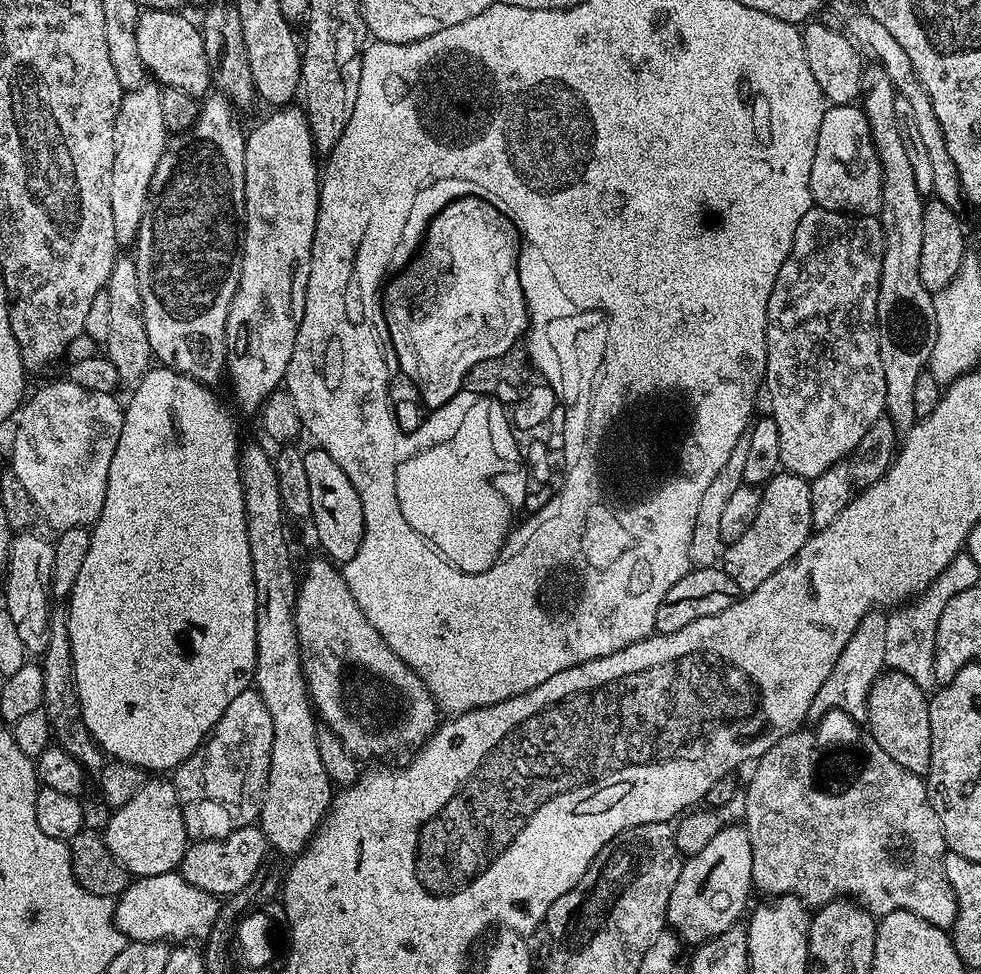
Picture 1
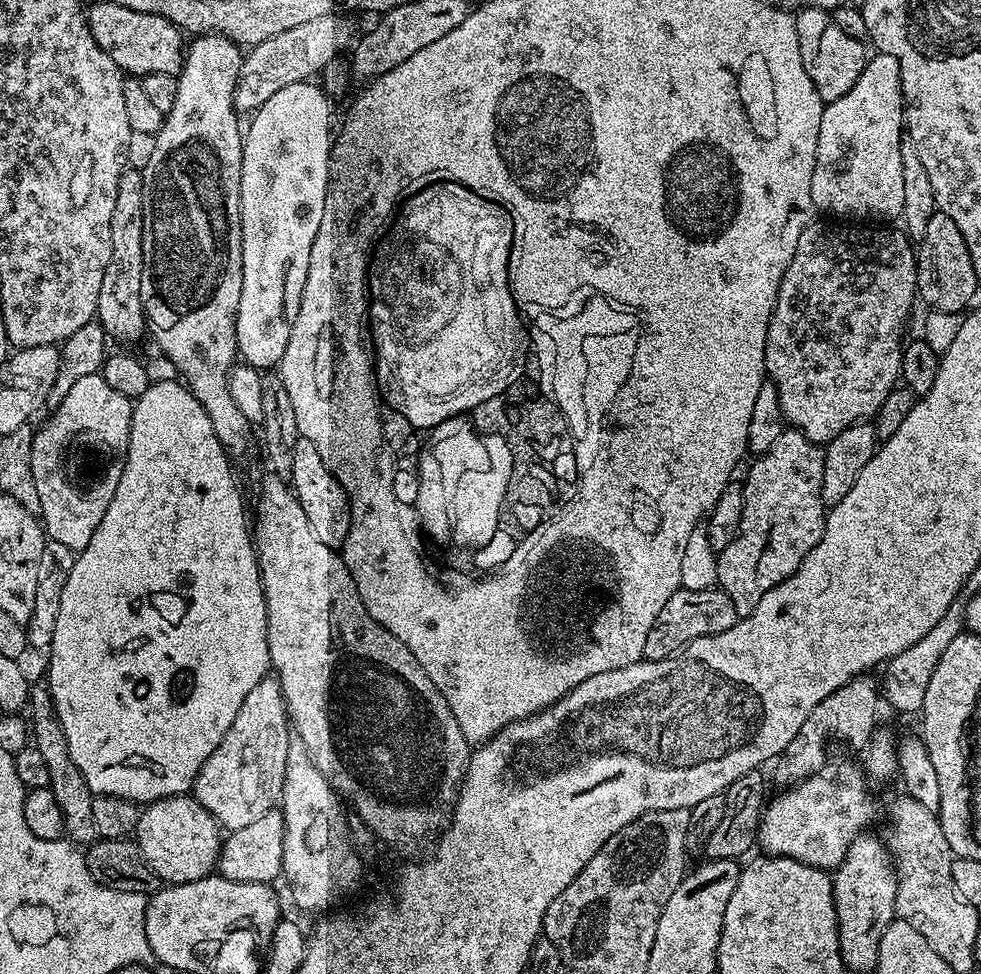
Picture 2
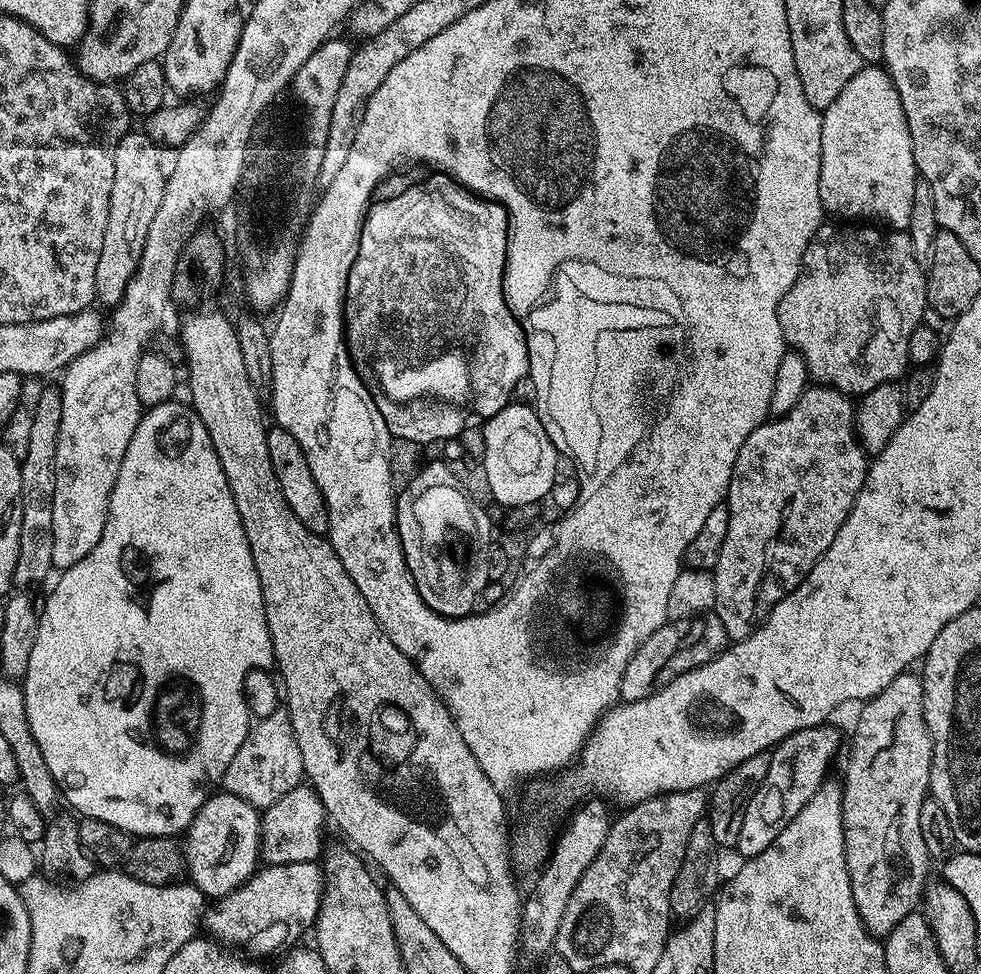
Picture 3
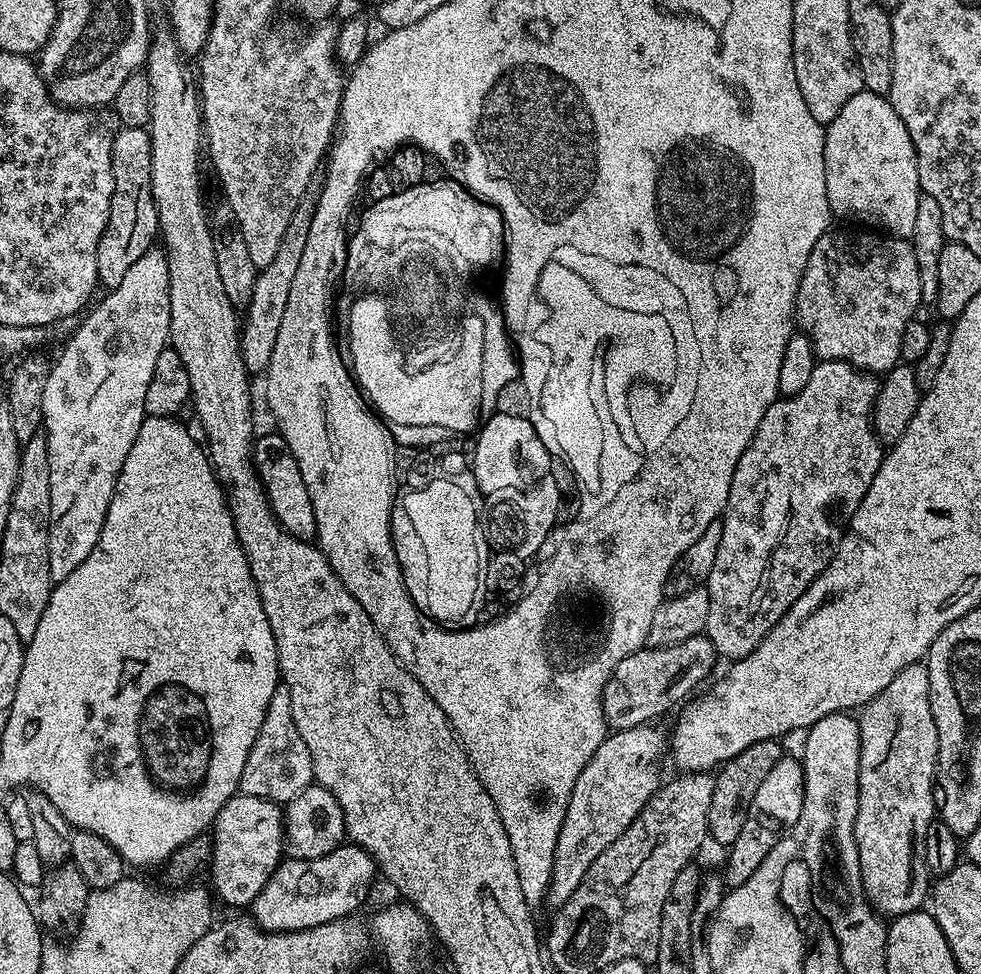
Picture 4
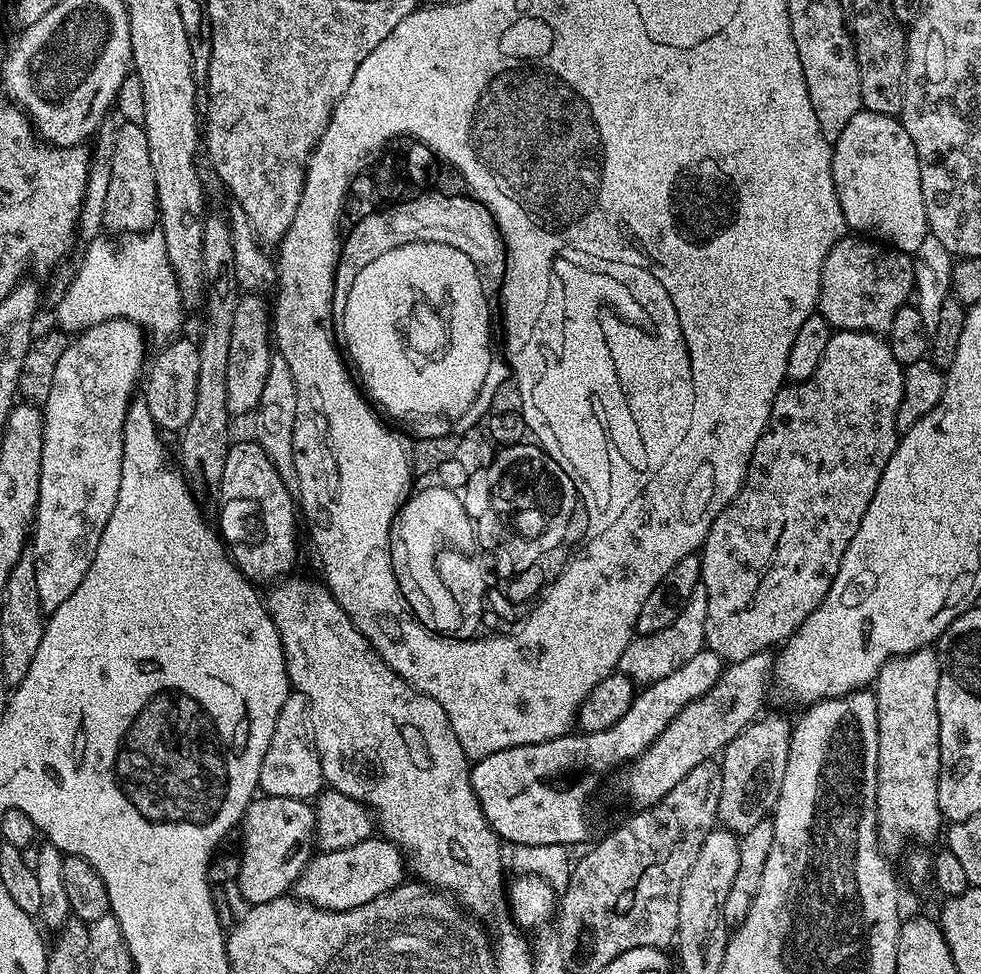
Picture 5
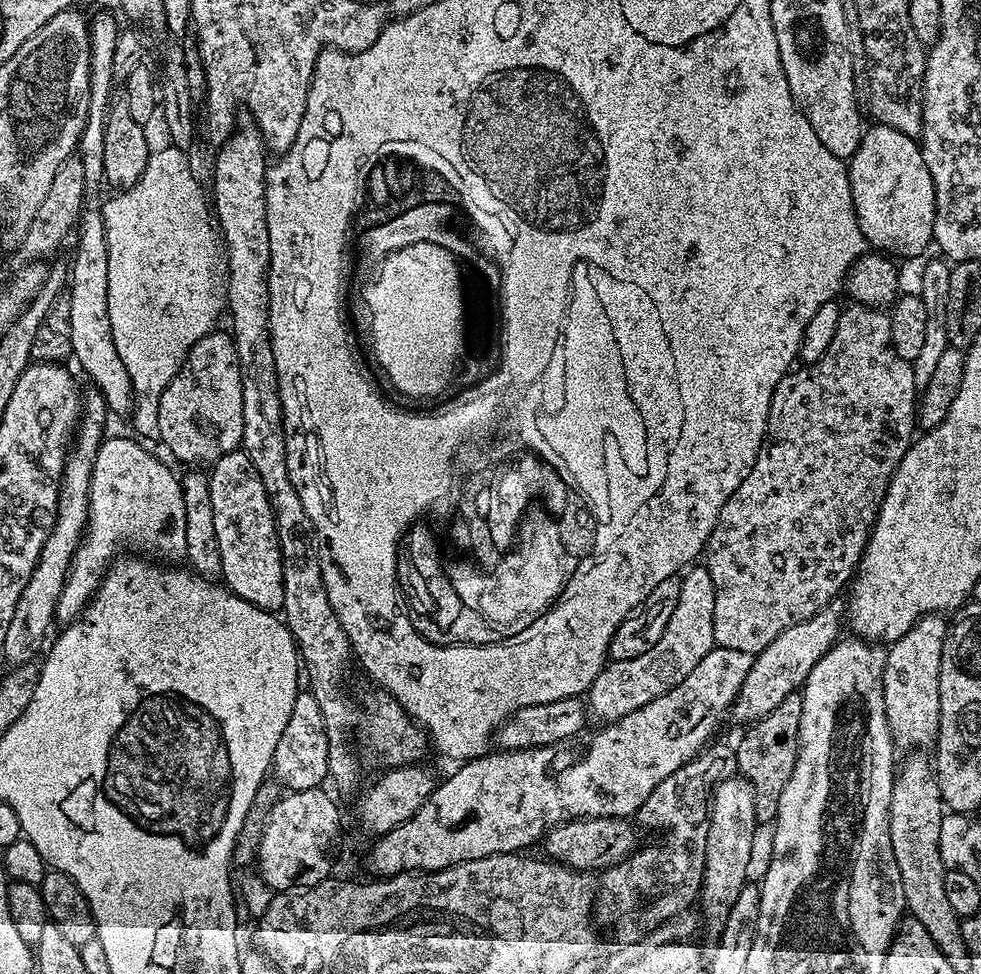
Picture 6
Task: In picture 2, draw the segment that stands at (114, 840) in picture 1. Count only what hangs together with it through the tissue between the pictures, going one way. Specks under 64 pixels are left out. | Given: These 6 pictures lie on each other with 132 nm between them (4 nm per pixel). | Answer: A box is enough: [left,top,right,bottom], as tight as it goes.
[134,796,222,885]

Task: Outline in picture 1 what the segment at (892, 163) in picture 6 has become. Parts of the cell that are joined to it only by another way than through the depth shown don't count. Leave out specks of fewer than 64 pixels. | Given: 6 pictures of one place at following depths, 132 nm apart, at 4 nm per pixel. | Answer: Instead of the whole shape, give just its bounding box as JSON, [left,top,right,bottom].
[810,103,882,214]

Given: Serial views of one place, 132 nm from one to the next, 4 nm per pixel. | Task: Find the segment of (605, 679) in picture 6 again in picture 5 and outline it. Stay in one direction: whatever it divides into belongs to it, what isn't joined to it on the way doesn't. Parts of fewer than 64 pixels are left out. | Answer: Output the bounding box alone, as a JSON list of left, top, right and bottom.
[619,586,706,686]

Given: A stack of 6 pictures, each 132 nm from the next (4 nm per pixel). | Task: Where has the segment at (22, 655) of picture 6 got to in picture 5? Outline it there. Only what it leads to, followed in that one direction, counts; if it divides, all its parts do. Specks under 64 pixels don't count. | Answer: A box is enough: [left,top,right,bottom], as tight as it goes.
[30,320,146,614]

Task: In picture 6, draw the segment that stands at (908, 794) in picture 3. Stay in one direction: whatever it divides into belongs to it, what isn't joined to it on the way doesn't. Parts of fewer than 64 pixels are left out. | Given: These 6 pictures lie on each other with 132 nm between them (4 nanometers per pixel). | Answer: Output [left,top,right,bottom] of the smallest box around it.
[884,615,949,750]

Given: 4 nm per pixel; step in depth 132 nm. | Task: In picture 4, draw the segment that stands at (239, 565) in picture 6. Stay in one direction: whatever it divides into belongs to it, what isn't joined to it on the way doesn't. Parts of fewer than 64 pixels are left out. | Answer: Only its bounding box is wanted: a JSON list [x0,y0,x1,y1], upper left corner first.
[252,430,316,542]

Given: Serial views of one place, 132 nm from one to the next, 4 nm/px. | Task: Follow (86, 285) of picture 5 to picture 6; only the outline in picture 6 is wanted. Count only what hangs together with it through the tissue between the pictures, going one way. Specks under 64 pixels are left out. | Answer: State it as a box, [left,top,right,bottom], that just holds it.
[102,146,222,432]

